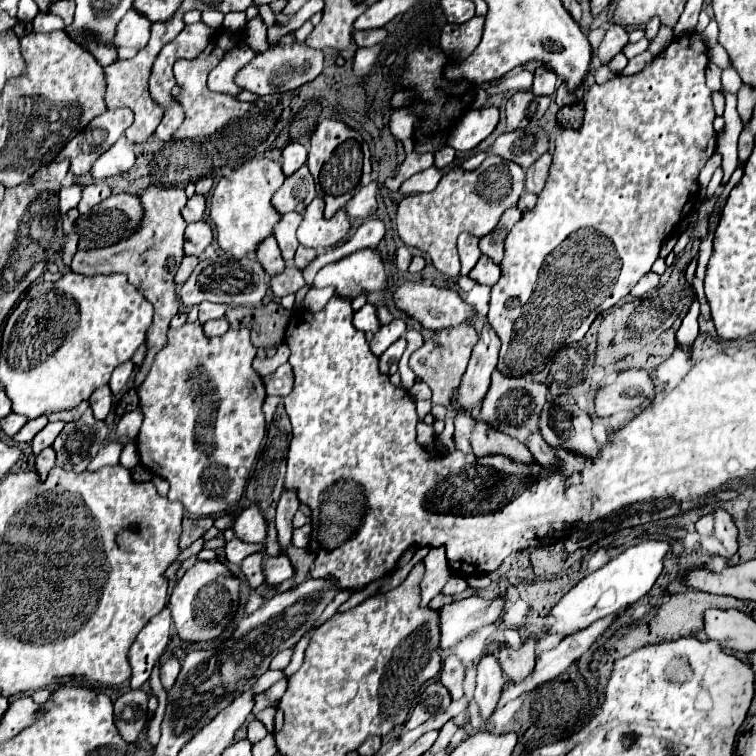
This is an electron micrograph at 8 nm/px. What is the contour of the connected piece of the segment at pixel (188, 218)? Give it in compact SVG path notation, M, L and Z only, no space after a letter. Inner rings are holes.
M195 194L193 198L189 198L189 202L187 202L187 206L181 210L181 214L183 214L185 222L189 222L189 224L203 220L203 214L205 214L205 196Z

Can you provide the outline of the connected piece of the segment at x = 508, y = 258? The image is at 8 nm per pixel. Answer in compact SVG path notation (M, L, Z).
M693 32L693 34L685 34L681 38L675 38L641 72L637 72L633 76L615 78L615 80L605 82L605 84L593 84L589 88L589 92L585 96L583 126L579 130L565 128L561 132L561 136L555 140L553 164L551 164L551 170L549 170L547 184L545 184L543 192L539 194L537 206L535 206L535 210L523 214L523 218L513 226L513 230L509 232L509 236L505 240L505 256L503 256L503 262L501 262L501 278L491 288L491 302L489 302L489 314L487 314L487 322L491 324L491 328L497 332L497 336L503 342L501 352L499 352L499 366L497 366L497 370L501 374L523 376L523 374L529 374L529 372L541 372L557 350L579 342L587 334L591 322L601 312L613 308L623 296L627 296L631 292L631 288L647 272L651 272L651 266L657 260L661 244L665 242L665 238L675 230L675 226L681 220L685 220L685 216L691 212L691 208L695 208L697 196L699 196L699 184L697 184L699 172L717 148L717 134L713 130L715 110L713 110L713 102L711 102L711 90L705 86L705 66L707 64L709 64L707 46Z

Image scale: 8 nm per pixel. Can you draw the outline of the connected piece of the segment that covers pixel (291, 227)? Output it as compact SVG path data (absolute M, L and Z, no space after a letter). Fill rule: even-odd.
M289 212L283 216L283 220L275 226L275 238L279 242L279 248L283 252L285 260L291 260L295 256L295 250L299 246L297 242L297 226L301 224L301 214L299 212Z

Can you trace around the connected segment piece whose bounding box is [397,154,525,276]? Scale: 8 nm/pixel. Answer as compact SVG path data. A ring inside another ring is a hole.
M487 156L477 170L451 170L441 178L433 192L404 197L397 208L397 232L407 246L415 246L433 260L435 268L447 276L459 276L457 236L469 232L477 238L487 236L497 226L507 208L515 208L525 192L525 174L521 166L501 156Z

